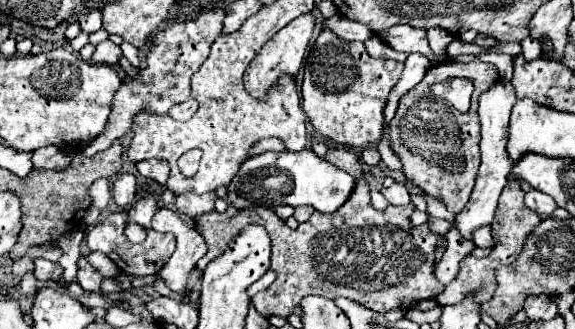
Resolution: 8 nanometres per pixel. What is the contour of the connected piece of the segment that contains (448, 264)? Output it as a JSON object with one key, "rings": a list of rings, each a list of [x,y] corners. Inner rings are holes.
{"rings":[[[455,225],[451,226],[451,230],[445,234],[445,238],[447,238],[447,250],[435,268],[435,276],[441,284],[449,284],[457,276],[463,254],[469,254],[475,248],[475,244],[471,244],[471,242],[465,242],[465,244],[461,242],[463,236],[459,234]]]}

